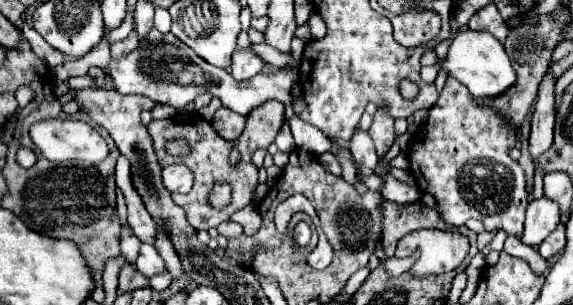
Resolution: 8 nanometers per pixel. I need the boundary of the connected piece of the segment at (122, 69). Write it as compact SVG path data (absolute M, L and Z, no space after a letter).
M151 29L147 33L147 39L141 43L139 49L139 65L137 65L137 49L121 55L121 57L111 57L109 63L103 67L103 73L111 77L115 91L129 95L145 95L157 103L171 105L175 109L187 107L199 93L209 91L213 97L219 97L225 107L231 111L247 117L255 107L263 105L269 99L277 99L285 105L291 105L291 87L297 83L299 73L295 67L281 67L279 71L267 75L259 73L253 79L247 81L235 81L225 69L213 67L207 61L199 59L187 45L179 43L175 35L171 33L159 33L157 29Z

